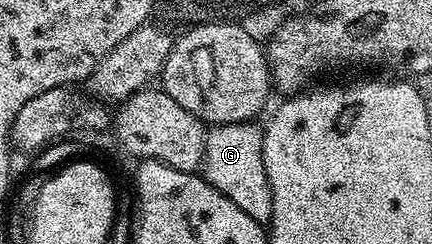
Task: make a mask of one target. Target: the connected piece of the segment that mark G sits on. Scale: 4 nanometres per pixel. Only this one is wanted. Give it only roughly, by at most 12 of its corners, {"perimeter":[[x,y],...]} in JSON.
{"perimeter":[[253,122],[210,127],[203,175],[265,226],[273,191]]}

